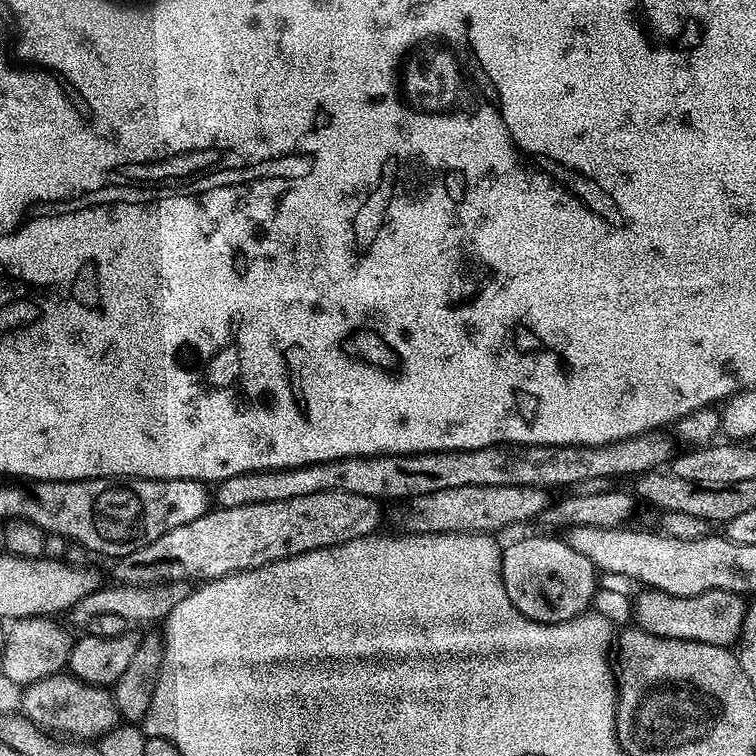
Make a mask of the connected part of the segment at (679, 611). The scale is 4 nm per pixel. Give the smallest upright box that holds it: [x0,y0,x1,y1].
[634,590,745,648]

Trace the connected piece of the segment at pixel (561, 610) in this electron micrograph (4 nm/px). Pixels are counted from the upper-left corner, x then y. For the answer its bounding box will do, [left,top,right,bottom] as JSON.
[502,534,598,624]

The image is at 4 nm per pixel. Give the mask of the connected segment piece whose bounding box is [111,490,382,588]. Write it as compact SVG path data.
M326 490L322 494L302 494L302 498L286 498L282 502L254 502L254 506L230 506L229 508L213 507L198 518L194 518L194 522L186 522L186 526L174 526L174 530L170 530L166 534L154 538L154 542L150 542L146 546L142 546L130 554L119 557L119 559L113 563L116 565L112 568L111 579L117 584L129 584L130 586L138 586L139 588L151 588L153 584L184 584L185 582L189 582L188 580L196 580L192 582L217 580L218 578L229 576L235 572L254 570L255 568L261 568L262 566L273 564L279 560L285 560L291 556L306 554L310 550L322 550L330 546L338 546L342 542L350 542L354 538L371 536L377 531L376 526L380 522L380 508L382 508L381 501L375 500L374 498L366 498L366 494L346 494L342 490Z

